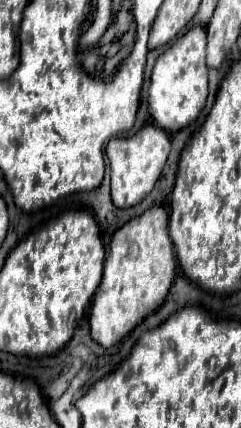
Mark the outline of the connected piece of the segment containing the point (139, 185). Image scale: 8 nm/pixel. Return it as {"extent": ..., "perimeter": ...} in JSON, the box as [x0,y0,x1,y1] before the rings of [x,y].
{"extent":[106,124,170,208],"perimeter":[[[148,124],[138,130],[130,138],[110,140],[106,146],[106,156],[110,160],[110,176],[112,176],[112,202],[116,208],[132,208],[138,206],[158,182],[162,168],[170,154],[170,134],[164,130],[156,130],[156,126]]]}

